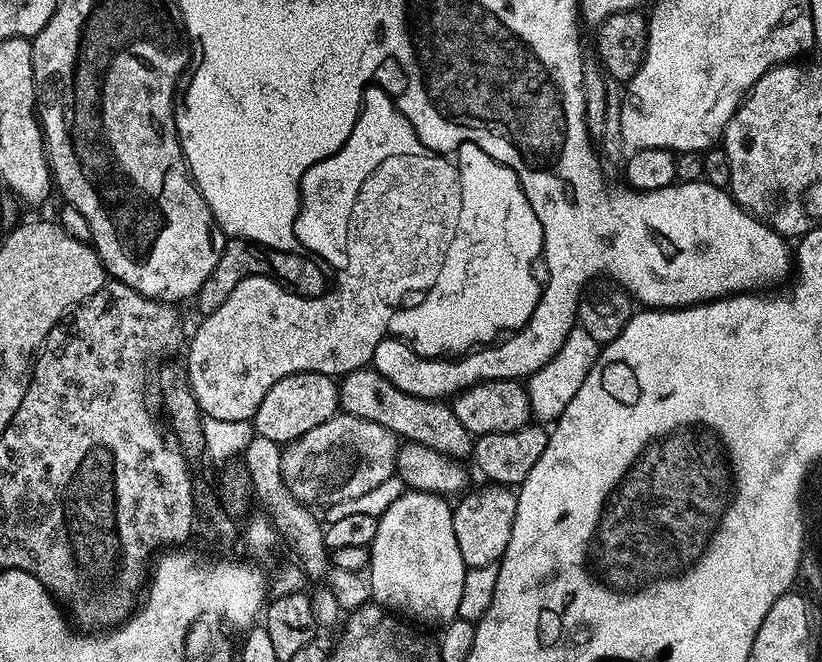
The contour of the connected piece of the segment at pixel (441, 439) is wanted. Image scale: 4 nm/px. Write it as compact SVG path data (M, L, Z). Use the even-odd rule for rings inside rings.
M361 370L343 377L339 390L340 407L347 415L378 422L378 426L386 426L386 430L405 441L452 454L468 440L465 427L449 403L420 399L404 393L375 370Z

